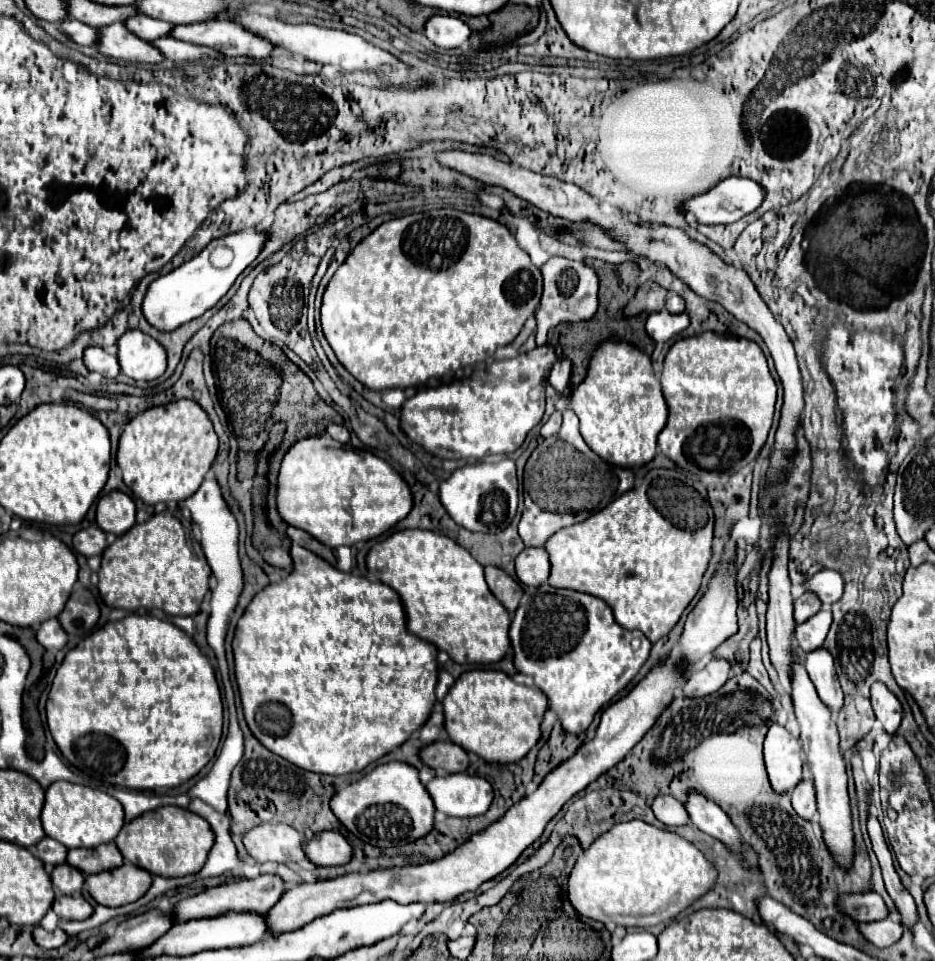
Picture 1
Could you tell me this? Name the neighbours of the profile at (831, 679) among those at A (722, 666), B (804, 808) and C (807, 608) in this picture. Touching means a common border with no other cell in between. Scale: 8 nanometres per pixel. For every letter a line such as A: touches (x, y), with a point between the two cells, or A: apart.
A: apart
B: apart
C: apart

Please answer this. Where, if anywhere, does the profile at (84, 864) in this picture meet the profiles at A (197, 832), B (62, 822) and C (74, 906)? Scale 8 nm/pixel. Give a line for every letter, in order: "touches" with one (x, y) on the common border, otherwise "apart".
A: touches (118, 850)
B: touches (90, 847)
C: apart

